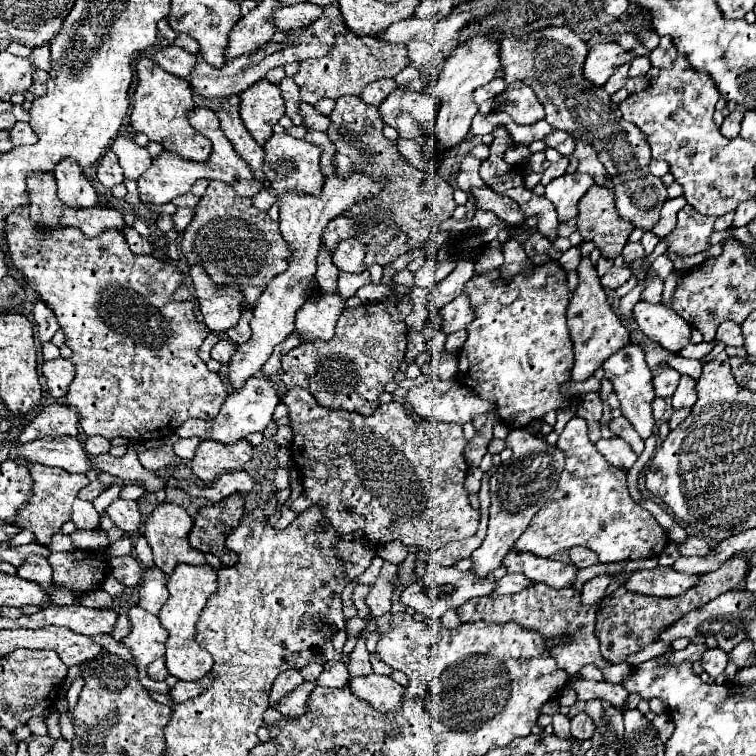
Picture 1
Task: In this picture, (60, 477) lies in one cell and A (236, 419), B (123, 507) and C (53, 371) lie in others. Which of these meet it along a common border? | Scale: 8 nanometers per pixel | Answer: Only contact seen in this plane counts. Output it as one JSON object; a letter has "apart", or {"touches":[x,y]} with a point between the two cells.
{"A":"apart","B":"apart","C":"apart"}

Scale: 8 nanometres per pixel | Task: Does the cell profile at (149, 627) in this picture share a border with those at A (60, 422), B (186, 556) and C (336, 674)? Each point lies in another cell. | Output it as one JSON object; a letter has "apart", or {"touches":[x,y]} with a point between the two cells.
{"A":"apart","B":"apart","C":"apart"}

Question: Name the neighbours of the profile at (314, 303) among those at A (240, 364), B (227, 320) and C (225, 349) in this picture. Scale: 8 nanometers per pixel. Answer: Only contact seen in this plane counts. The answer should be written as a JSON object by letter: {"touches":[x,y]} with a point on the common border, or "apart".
{"A":{"touches":[299,308]},"B":"apart","C":"apart"}

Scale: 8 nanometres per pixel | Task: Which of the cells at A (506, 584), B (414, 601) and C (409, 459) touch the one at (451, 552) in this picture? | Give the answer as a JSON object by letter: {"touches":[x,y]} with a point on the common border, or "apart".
{"A":"apart","B":{"touches":[444,566]},"C":{"touches":[456,540]}}

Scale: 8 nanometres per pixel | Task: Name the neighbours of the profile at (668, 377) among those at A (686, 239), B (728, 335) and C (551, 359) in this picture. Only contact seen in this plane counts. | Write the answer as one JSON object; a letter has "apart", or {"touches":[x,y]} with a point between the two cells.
{"A":"apart","B":"apart","C":"apart"}

